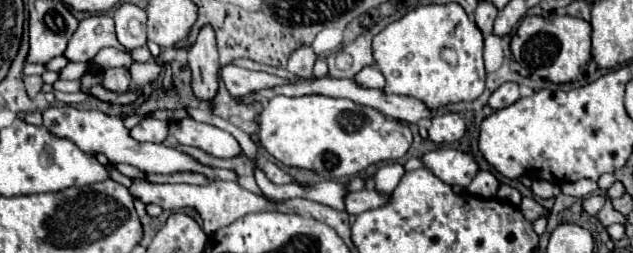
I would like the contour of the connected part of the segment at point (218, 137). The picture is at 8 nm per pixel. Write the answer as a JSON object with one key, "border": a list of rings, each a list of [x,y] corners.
{"border":[[[191,117],[181,119],[179,125],[175,121],[171,121],[169,131],[171,131],[171,135],[175,135],[179,139],[181,145],[197,147],[213,157],[231,159],[231,157],[237,157],[243,153],[243,149],[239,147],[237,139],[231,133],[221,131],[207,123],[197,123]]]}

